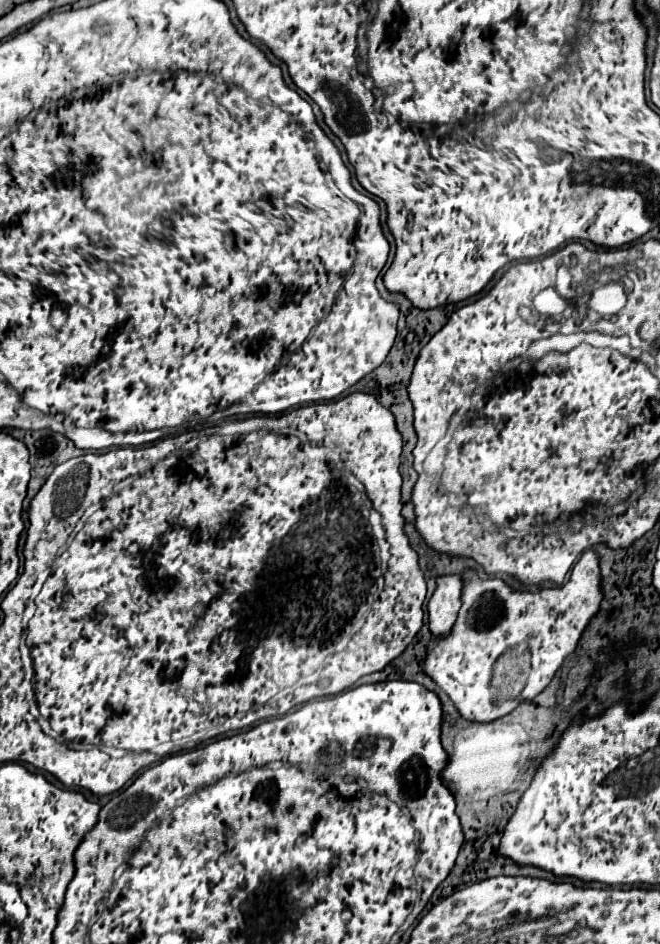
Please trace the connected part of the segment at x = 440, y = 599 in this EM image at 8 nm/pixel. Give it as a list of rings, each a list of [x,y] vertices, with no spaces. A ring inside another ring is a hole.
[[[459,576],[437,578],[437,590],[427,604],[429,628],[435,638],[447,638],[451,634],[461,608],[461,588],[463,584]]]

